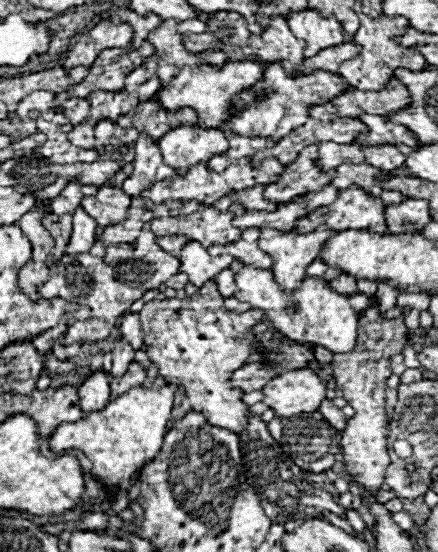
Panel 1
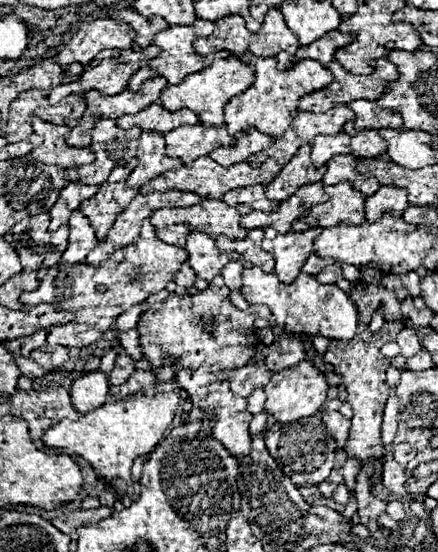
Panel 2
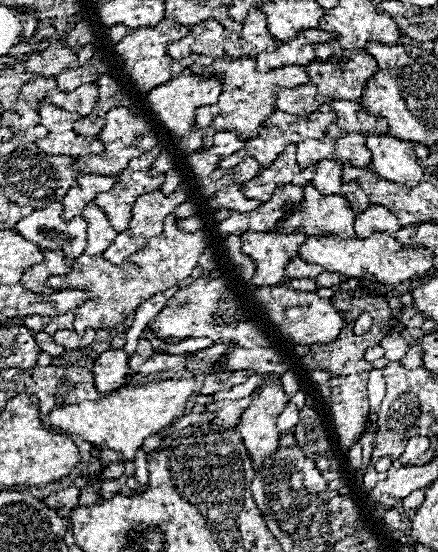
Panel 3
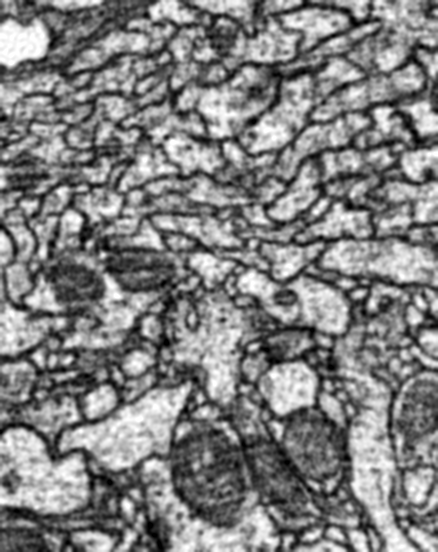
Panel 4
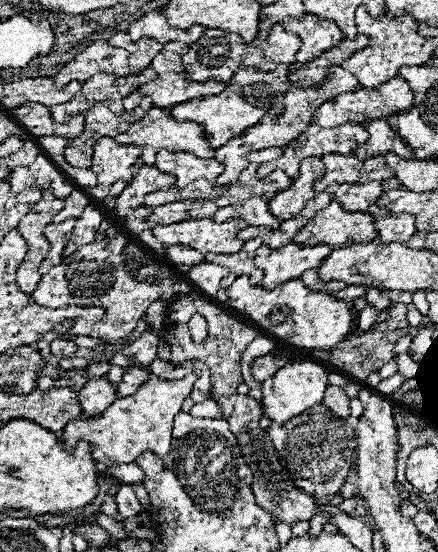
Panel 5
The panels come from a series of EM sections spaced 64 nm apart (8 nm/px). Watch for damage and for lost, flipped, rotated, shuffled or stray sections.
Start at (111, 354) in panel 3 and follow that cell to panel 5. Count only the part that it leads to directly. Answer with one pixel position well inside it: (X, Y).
(96, 396)

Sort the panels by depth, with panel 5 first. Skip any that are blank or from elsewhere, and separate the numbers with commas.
5, 4, 1, 2, 3

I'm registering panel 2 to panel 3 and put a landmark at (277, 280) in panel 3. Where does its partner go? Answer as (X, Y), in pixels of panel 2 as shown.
(294, 272)

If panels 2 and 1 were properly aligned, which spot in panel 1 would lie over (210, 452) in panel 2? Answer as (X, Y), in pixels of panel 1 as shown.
(213, 442)

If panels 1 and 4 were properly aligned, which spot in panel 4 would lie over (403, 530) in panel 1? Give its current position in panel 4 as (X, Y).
(412, 545)

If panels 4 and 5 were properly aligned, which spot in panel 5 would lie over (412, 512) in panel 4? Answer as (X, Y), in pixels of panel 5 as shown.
(418, 496)

